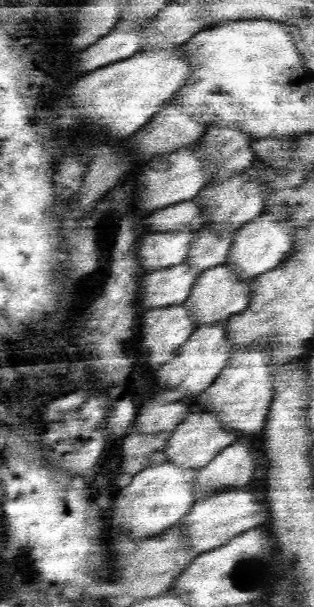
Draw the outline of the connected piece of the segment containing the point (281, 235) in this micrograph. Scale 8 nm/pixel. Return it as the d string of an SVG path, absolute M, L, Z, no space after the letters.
M259 216L253 222L245 224L237 234L233 236L233 245L224 262L231 273L243 280L251 280L257 275L276 269L291 254L293 246L293 228L285 222L279 222L275 216Z

